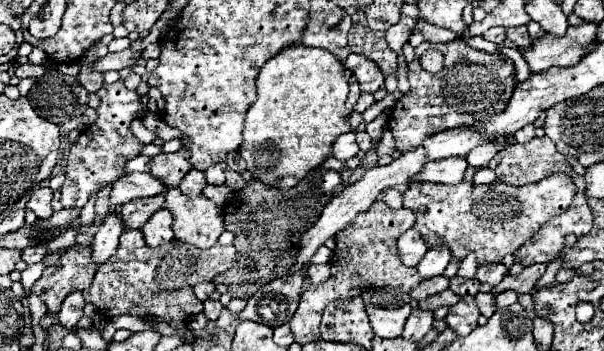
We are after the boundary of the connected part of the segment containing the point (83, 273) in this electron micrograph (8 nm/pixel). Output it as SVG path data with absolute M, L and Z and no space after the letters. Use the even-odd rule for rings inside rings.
M75 244L67 248L55 264L43 270L43 276L33 284L33 292L47 304L47 310L57 314L67 294L87 290L97 272L93 262L93 248Z

